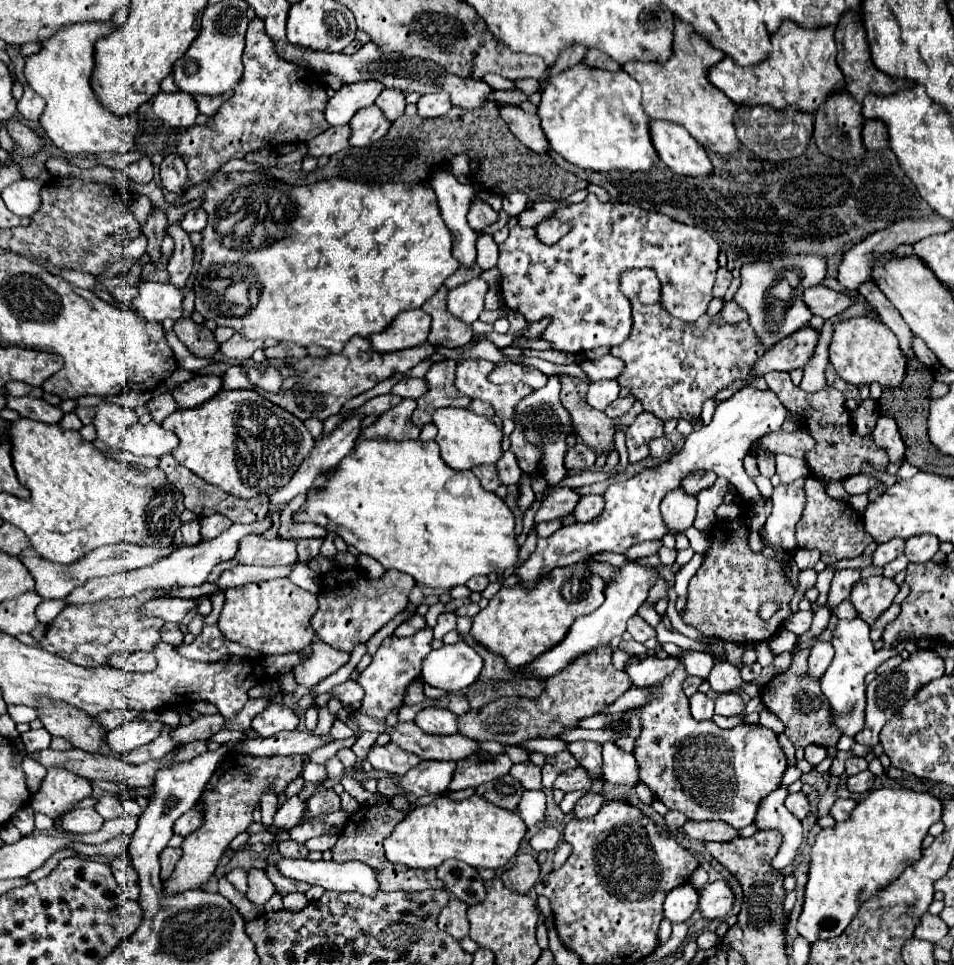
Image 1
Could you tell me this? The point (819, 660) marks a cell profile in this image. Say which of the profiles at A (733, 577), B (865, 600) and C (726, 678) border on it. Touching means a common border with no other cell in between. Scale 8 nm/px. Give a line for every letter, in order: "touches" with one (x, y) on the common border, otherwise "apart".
A: apart
B: apart
C: apart

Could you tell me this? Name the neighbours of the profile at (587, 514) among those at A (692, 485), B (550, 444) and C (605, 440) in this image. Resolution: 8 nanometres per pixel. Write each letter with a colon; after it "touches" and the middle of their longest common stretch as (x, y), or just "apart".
A: apart
B: apart
C: apart

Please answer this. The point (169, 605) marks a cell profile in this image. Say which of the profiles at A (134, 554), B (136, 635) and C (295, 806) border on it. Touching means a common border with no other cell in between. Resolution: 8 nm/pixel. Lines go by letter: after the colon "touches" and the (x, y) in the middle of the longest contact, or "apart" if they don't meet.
A: apart
B: touches (147, 614)
C: apart

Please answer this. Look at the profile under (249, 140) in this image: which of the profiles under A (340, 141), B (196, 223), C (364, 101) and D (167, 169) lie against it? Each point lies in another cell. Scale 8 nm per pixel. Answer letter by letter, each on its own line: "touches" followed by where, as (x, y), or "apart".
A: touches (318, 133)
B: apart
C: touches (324, 115)
D: touches (186, 169)

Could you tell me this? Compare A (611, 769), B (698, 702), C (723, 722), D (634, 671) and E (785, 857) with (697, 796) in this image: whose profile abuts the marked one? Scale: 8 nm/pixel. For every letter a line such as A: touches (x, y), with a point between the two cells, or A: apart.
A: touches (637, 765)
B: touches (693, 716)
C: touches (725, 729)
D: touches (665, 676)
E: touches (761, 800)

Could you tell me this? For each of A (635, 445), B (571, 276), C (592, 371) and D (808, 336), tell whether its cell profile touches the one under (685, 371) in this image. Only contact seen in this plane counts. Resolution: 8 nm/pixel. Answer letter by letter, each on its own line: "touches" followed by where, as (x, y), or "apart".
A: touches (654, 415)
B: touches (660, 301)
C: touches (621, 361)
D: touches (755, 360)

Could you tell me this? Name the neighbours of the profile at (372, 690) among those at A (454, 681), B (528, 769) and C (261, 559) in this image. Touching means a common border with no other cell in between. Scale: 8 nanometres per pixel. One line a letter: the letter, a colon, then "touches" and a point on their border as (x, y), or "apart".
A: touches (422, 662)
B: apart
C: apart

